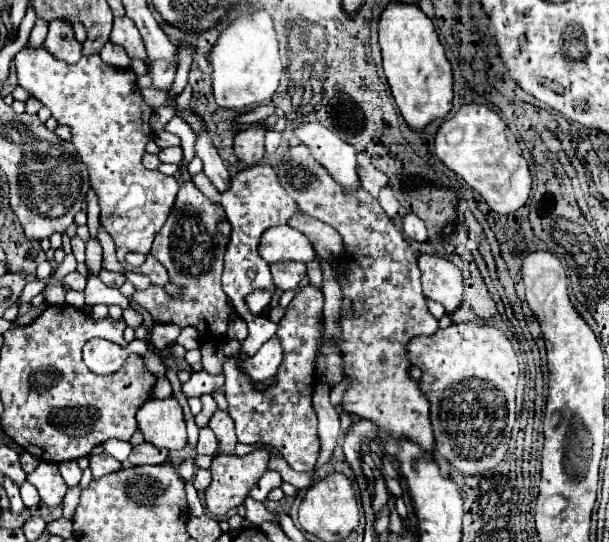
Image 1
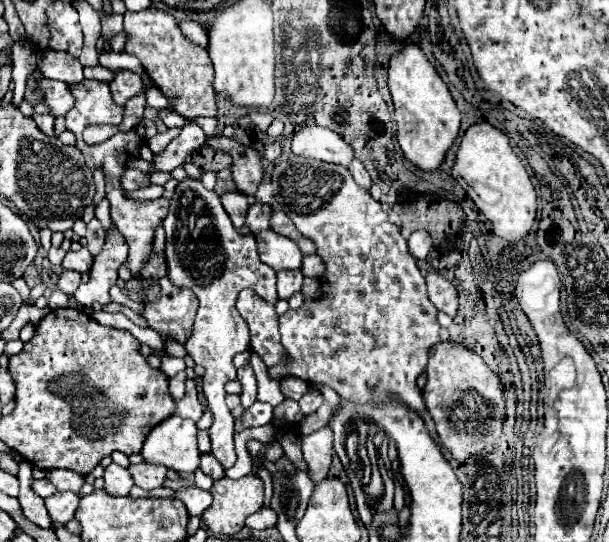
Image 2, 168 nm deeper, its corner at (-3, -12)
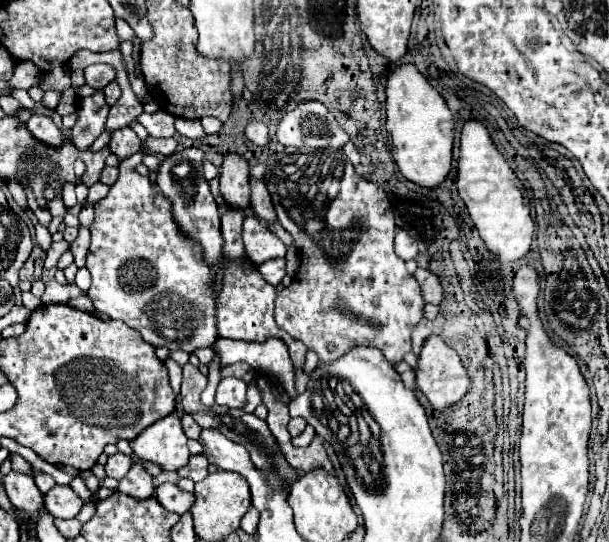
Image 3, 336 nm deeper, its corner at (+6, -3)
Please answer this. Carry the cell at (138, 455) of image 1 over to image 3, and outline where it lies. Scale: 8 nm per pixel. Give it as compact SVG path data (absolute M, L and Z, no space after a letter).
M133 459L129 473L119 481L119 491L137 499L147 499L153 495L155 491L153 477L147 473L147 469L139 459Z

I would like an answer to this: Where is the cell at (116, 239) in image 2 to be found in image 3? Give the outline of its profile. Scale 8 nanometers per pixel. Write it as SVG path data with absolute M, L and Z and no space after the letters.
M137 151L127 157L119 165L119 179L111 187L109 195L93 205L95 221L91 225L91 247L87 253L87 269L93 283L87 295L99 313L125 321L153 347L183 349L193 353L197 347L211 347L217 339L213 281L207 265L199 257L199 247L179 235L179 229L171 219L171 201L163 199L159 187L151 184L150 176L135 171L143 157L145 151Z

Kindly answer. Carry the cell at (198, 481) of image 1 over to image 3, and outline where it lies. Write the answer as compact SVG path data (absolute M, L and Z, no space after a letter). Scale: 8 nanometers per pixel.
M163 483L155 489L155 497L159 499L159 503L173 513L187 513L191 509L191 505L195 503L195 495L189 491L183 491L179 485L175 483Z

